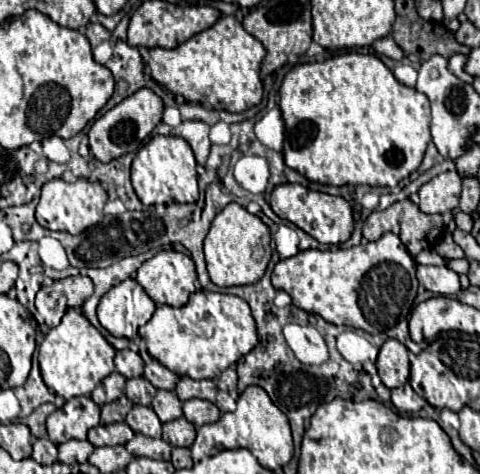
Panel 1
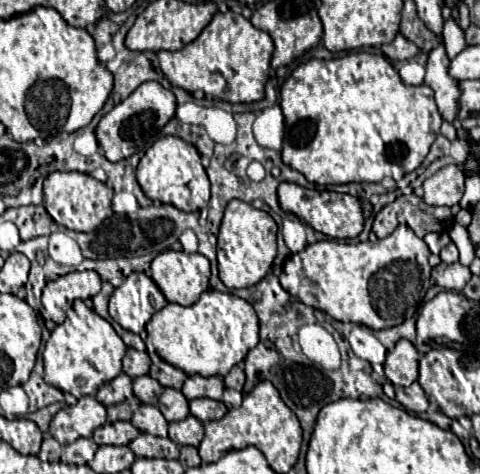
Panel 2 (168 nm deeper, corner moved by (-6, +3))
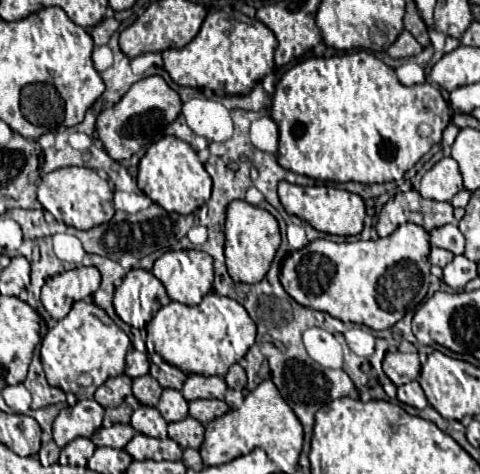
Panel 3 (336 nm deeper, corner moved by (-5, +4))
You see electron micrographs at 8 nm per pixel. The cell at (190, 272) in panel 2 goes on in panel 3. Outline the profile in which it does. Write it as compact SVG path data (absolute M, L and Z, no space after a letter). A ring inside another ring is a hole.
M167 251L151 273L165 285L171 301L199 305L213 285L213 259L203 251Z

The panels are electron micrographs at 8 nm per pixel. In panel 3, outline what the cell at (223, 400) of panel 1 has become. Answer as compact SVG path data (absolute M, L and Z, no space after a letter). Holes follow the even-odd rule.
M228 388L224 401L231 409L237 409L244 402L244 394L242 391Z

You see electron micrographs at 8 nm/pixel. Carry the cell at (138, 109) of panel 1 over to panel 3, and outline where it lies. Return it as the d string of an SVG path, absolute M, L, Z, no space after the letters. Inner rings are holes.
M145 77L137 81L119 103L115 103L109 109L103 109L97 115L97 133L99 139L107 151L107 155L115 161L129 159L133 153L137 153L143 145L151 145L159 141L165 135L165 127L175 121L175 117L181 111L181 99L179 95L165 83L163 77Z

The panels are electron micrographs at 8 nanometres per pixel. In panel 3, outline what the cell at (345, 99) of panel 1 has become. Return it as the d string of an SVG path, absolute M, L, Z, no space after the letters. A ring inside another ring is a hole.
M354 50L353 53L345 53L345 55L333 55L329 59L323 59L323 57L311 57L307 61L301 61L297 63L295 67L291 67L283 77L281 81L277 83L275 87L275 93L273 93L273 105L271 105L271 117L275 119L277 127L279 127L279 145L281 145L281 155L277 153L277 159L279 159L279 165L283 169L289 169L297 175L305 175L305 177L313 177L313 179L319 179L321 181L331 181L332 183L347 183L349 181L355 181L357 183L365 183L365 185L371 185L371 183L387 183L391 179L395 179L393 171L397 169L399 175L403 175L407 169L411 169L415 163L417 163L421 155L426 154L433 143L439 143L441 141L441 131L445 129L445 125L449 123L451 115L449 115L450 105L448 102L441 99L441 93L435 85L431 83L421 83L421 85L403 85L397 77L395 77L395 71L391 67L387 67L381 59L377 59L372 52L366 50Z

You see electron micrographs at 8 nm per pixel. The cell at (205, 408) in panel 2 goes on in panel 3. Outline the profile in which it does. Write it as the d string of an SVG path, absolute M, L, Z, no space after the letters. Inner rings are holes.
M195 399L189 403L189 415L201 421L203 425L207 425L217 417L223 417L227 411L229 411L227 403L219 399Z

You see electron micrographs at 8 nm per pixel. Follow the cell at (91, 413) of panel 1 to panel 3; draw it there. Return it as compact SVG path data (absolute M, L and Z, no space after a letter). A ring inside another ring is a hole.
M81 399L73 407L65 407L53 421L53 439L65 447L77 437L91 437L103 421L103 407L93 399Z

